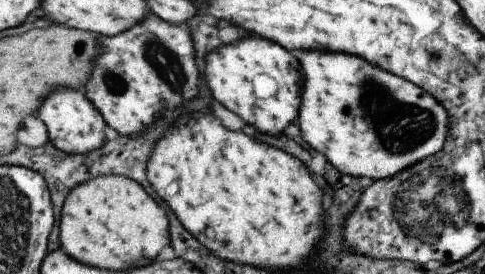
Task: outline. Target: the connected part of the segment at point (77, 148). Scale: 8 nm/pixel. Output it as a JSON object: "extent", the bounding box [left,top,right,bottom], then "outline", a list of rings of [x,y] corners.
{"extent":[38,88,105,154],"outline":[[[56,88],[52,90],[38,108],[40,122],[44,124],[48,142],[66,154],[88,154],[104,144],[105,122],[94,105],[86,100],[83,91],[68,90],[68,88]]]}

